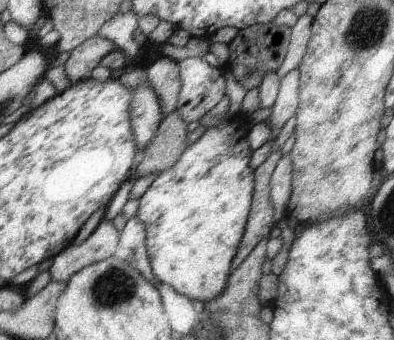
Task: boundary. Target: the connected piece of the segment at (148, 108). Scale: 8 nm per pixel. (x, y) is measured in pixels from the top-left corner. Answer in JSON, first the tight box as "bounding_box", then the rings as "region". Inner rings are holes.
{"bounding_box":[131,83,164,147],"region":[[[144,83],[134,89],[135,95],[131,99],[131,122],[134,128],[136,143],[146,147],[150,139],[157,134],[164,114],[161,110],[159,97],[149,83]]]}

